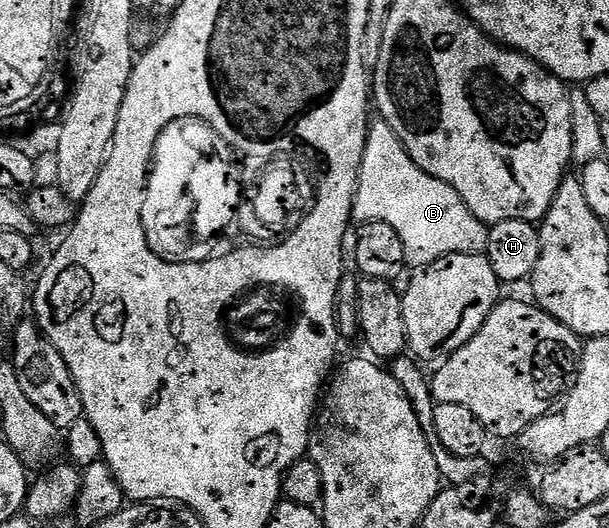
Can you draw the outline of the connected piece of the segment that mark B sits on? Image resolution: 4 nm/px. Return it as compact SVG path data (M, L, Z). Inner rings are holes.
M382 118L376 119L370 125L367 133L367 145L363 151L361 164L359 166L359 177L355 187L355 201L351 207L351 215L356 221L366 222L368 220L384 220L389 222L401 234L401 242L405 246L405 254L412 269L418 270L431 264L434 260L440 260L442 256L451 256L455 252L474 252L483 254L487 251L488 225L479 220L471 213L469 206L443 180L437 179L433 174L421 170L417 162L405 150L401 138Z

